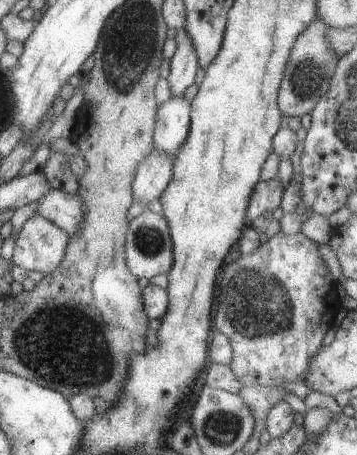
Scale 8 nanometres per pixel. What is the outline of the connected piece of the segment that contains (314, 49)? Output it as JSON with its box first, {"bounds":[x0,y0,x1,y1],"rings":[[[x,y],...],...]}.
{"bounds":[277,16,340,120],"rings":[[[316,16],[307,28],[298,34],[292,44],[277,90],[277,105],[285,120],[291,116],[300,117],[302,114],[310,114],[318,98],[322,98],[322,94],[326,94],[328,90],[328,78],[334,72],[340,56],[336,56],[334,50],[328,46],[326,29],[324,22]]]}

